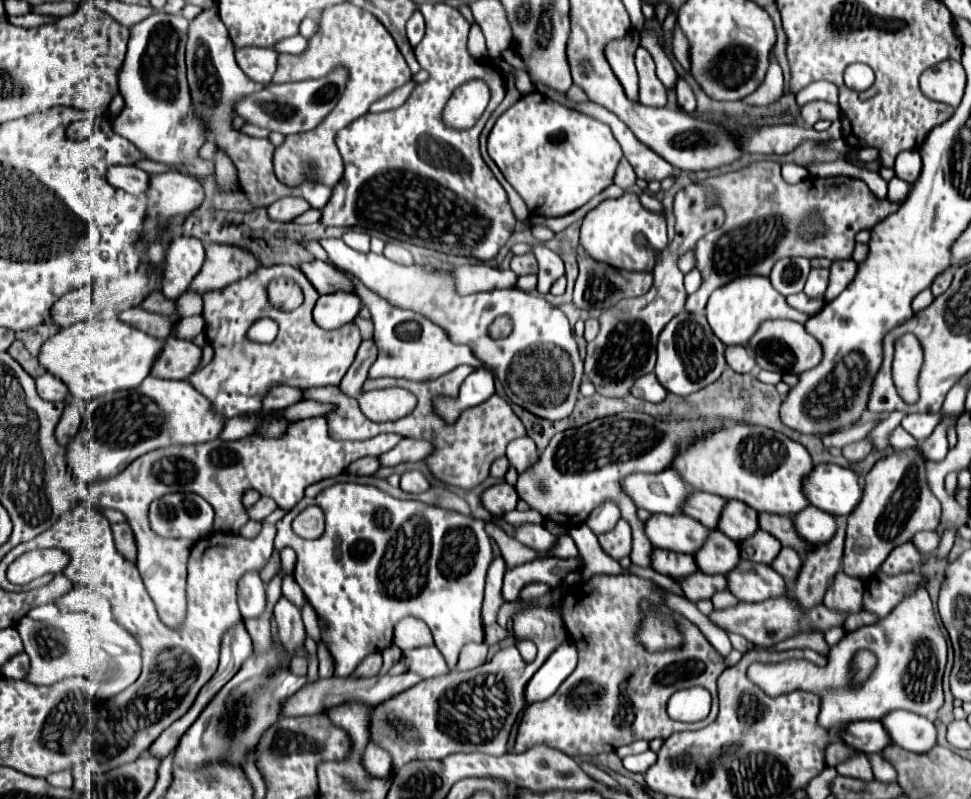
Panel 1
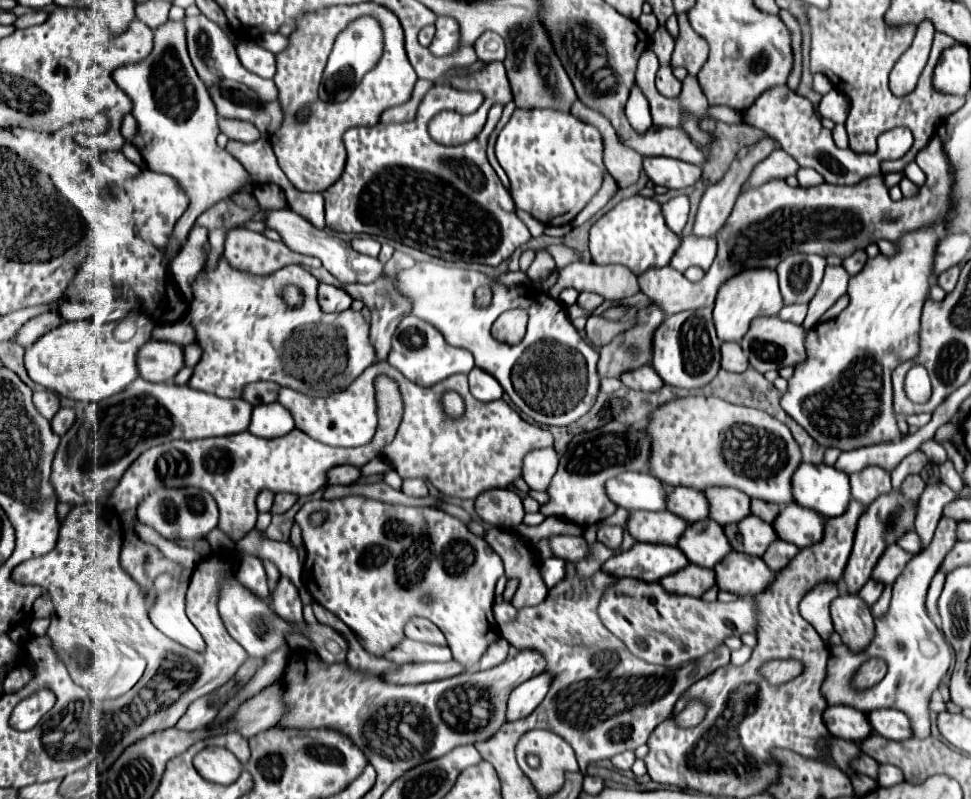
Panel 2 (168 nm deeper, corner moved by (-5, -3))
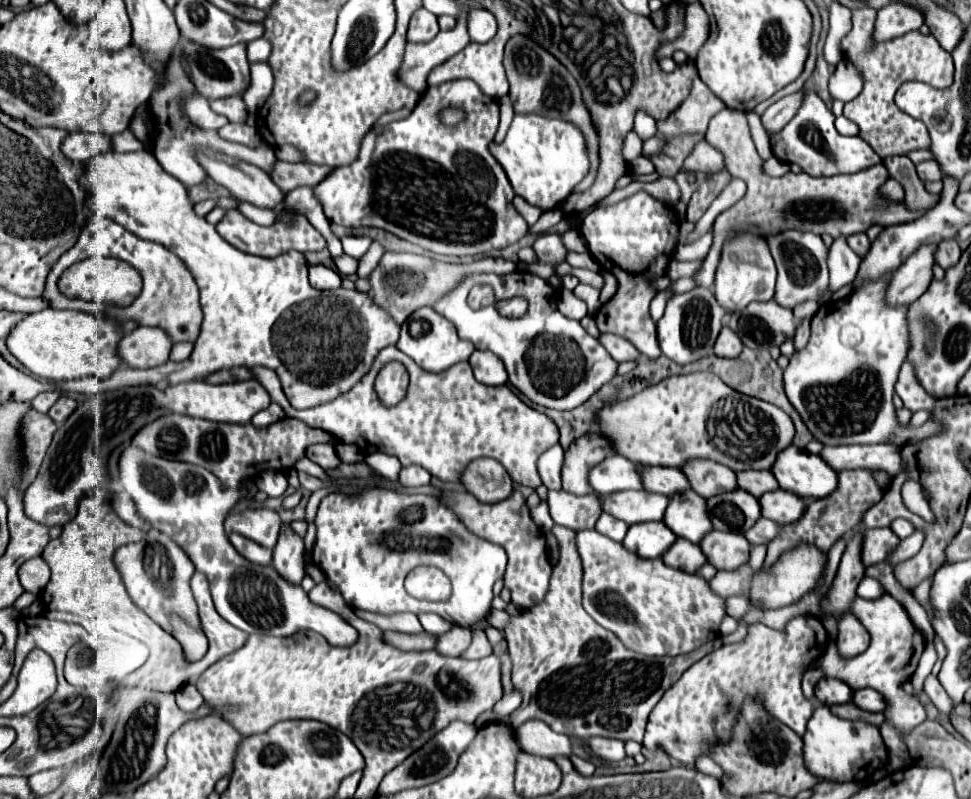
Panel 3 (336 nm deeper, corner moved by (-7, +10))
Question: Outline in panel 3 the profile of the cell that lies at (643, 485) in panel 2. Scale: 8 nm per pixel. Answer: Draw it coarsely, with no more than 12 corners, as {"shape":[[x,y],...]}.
{"shape":[[618,454],[594,466],[594,492],[642,490],[636,464]]}

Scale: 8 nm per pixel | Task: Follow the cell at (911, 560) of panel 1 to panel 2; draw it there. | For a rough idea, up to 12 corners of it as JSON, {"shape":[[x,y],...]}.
{"shape":[[888,547],[872,577],[892,585],[912,553]]}

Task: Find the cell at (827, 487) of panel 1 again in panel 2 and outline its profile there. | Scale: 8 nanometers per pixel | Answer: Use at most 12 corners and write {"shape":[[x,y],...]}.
{"shape":[[824,463],[792,475],[798,505],[826,519],[852,499],[848,475]]}

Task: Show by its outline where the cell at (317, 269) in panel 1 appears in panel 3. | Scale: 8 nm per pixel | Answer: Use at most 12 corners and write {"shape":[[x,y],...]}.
{"shape":[[386,252],[370,274],[374,302],[398,324],[472,272],[510,274],[514,262],[438,262]]}

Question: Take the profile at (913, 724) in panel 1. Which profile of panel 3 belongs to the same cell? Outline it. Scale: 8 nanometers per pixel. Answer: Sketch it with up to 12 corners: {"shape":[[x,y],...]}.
{"shape":[[872,688],[854,690],[852,702],[870,712],[884,712],[884,698]]}

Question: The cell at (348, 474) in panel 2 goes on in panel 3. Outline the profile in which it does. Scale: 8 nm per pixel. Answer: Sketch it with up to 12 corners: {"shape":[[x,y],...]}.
{"shape":[[312,444],[306,456],[324,470],[336,468],[340,460],[330,444]]}

